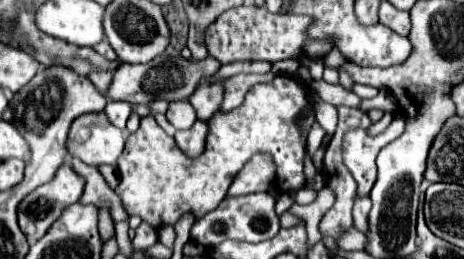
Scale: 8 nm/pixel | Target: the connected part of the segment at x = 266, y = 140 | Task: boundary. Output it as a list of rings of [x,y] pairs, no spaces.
[[[280,74],[272,84],[260,84],[252,88],[242,106],[232,112],[216,112],[210,118],[210,132],[206,148],[198,158],[188,158],[176,146],[176,140],[168,136],[152,116],[144,116],[140,128],[128,136],[126,148],[118,158],[120,182],[116,194],[120,196],[129,216],[138,215],[154,228],[174,226],[184,214],[192,214],[196,220],[212,212],[228,194],[234,176],[256,154],[272,154],[278,172],[276,188],[280,192],[298,192],[304,188],[304,134],[296,120],[308,104],[304,86],[294,78]]]

